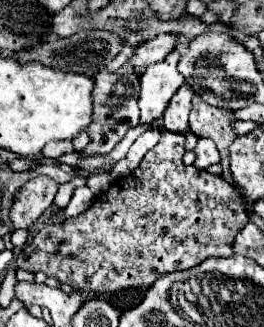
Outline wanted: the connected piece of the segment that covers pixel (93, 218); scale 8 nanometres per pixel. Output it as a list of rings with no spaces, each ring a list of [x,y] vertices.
[[[162,130],[160,134],[160,142],[146,152],[140,166],[128,178],[114,180],[114,184],[100,194],[86,212],[64,222],[44,224],[32,242],[20,250],[16,258],[18,268],[28,272],[40,270],[46,276],[54,276],[56,280],[84,292],[112,294],[126,288],[148,288],[158,276],[194,268],[210,256],[232,256],[234,238],[248,222],[248,208],[238,202],[238,190],[234,190],[234,186],[222,176],[212,176],[196,166],[184,166],[182,156],[186,154],[186,134],[174,134],[168,130]]]

